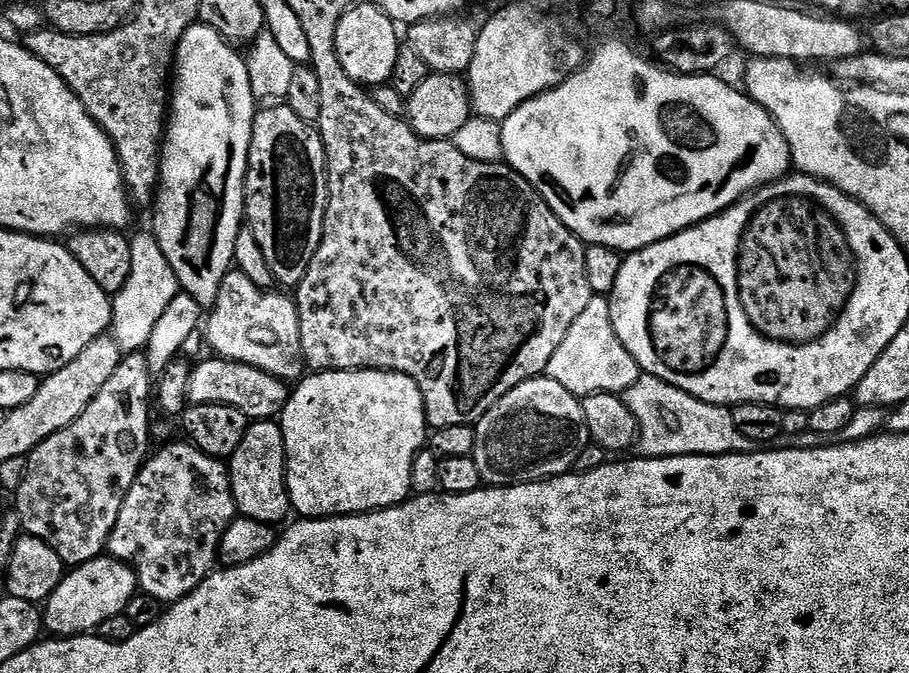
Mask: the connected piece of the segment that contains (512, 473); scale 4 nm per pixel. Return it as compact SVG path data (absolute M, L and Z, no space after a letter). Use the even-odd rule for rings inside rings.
M547 375L514 386L474 427L476 445L471 457L488 486L526 484L571 473L590 440L583 403Z

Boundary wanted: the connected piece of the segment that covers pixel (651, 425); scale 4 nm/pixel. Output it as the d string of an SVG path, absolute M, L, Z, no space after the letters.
M642 374L634 386L622 394L624 405L634 414L638 433L639 455L644 458L658 456L730 456L741 452L757 451L758 445L750 442L732 424L727 407L707 404L657 376Z

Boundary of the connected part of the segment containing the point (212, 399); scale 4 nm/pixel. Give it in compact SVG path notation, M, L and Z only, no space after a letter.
M211 358L193 367L190 374L189 404L221 404L234 406L234 410L242 410L249 421L276 420L284 411L290 395L290 388L283 380L274 374L266 374L254 366L246 366L242 362Z

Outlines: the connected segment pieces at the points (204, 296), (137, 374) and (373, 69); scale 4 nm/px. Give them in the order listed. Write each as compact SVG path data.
M199 22L191 24L186 30L186 34L182 34L180 45L176 48L174 75L170 80L170 111L166 117L166 127L160 154L160 183L154 201L154 209L156 208L154 235L157 242L162 246L162 254L166 254L166 258L176 275L176 280L180 283L183 295L194 298L194 302L198 302L201 309L204 310L210 310L216 304L218 290L222 286L222 278L226 278L226 274L234 264L234 242L238 238L240 229L246 220L244 215L244 177L248 175L248 151L252 141L252 124L256 120L258 102L252 97L252 91L250 90L248 61L241 53L239 56L236 52L239 51L224 40L222 34L218 34L218 30L214 30L205 24Z
M143 351L130 352L121 355L120 361L118 362L118 370L114 370L114 374L110 374L110 382L106 382L106 386L102 386L102 390L98 390L98 394L96 395L96 397L89 402L89 404L86 406L86 410L82 410L82 414L78 417L78 419L75 420L74 422L70 422L70 426L66 426L66 430L58 430L58 434L50 434L50 438L46 438L46 442L42 442L41 444L39 444L39 446L37 446L36 449L34 449L34 451L28 453L27 455L28 465L26 466L26 475L22 480L22 485L20 485L17 492L14 493L14 500L16 500L16 505L14 505L14 511L19 516L21 529L29 536L42 538L42 540L46 542L46 544L50 546L50 548L54 550L54 552L58 554L60 558L62 558L64 564L67 567L70 568L76 567L78 565L85 564L88 561L95 560L97 557L103 555L103 552L107 547L109 534L111 534L114 528L114 524L118 520L118 514L121 513L122 502L125 501L125 496L129 492L130 486L133 485L134 478L136 477L136 475L138 475L140 469L143 468L144 461L150 452L150 447L148 448L148 404L150 408L150 401L153 399L153 396L154 396L154 373L151 372L148 368L147 355L145 355Z
M353 3L338 22L336 53L342 70L361 86L384 86L392 79L394 62L398 62L398 50L402 46L402 36L392 19L377 8L375 3Z

